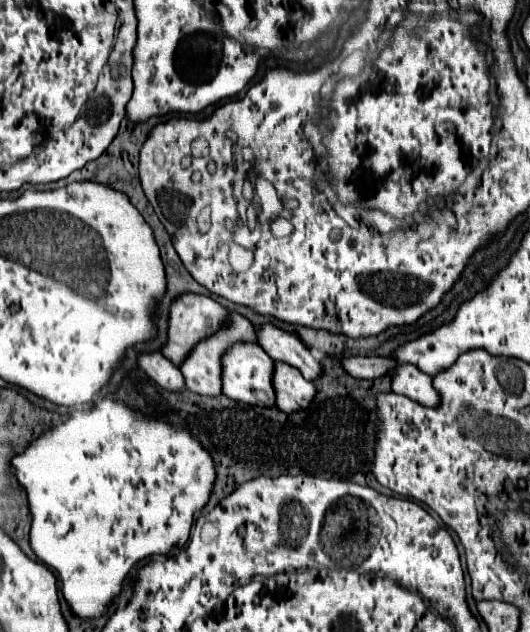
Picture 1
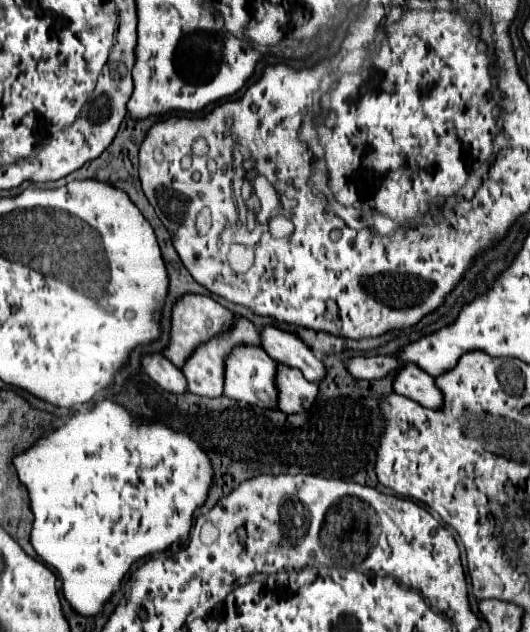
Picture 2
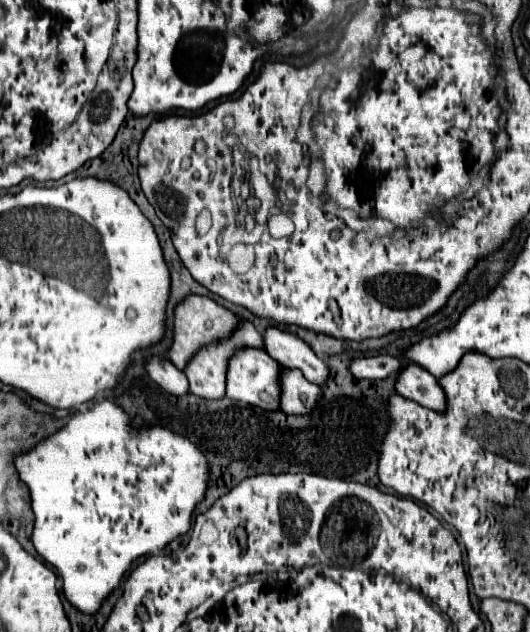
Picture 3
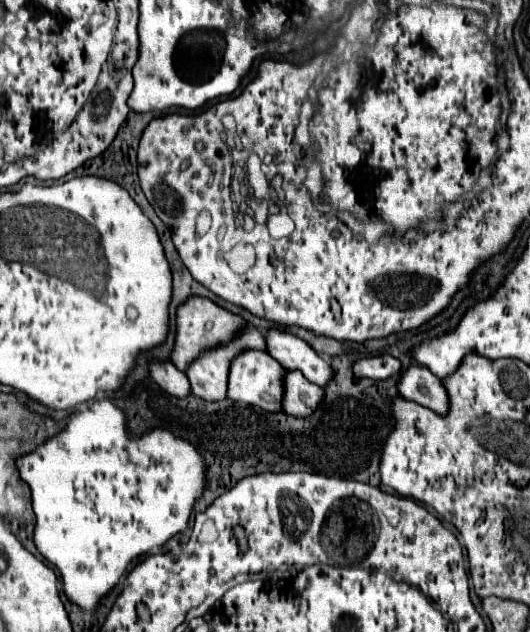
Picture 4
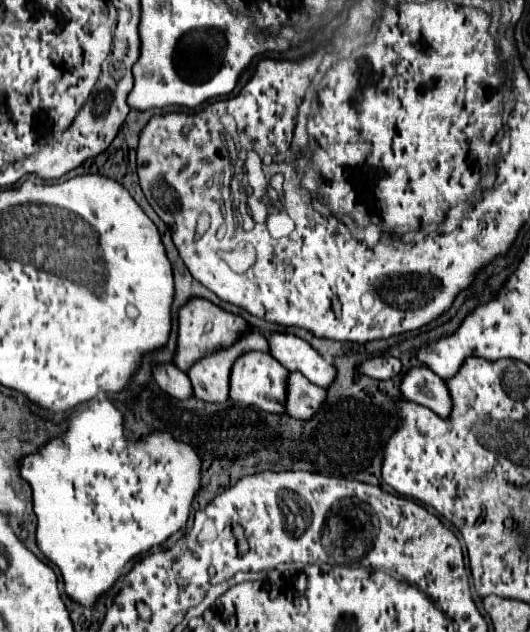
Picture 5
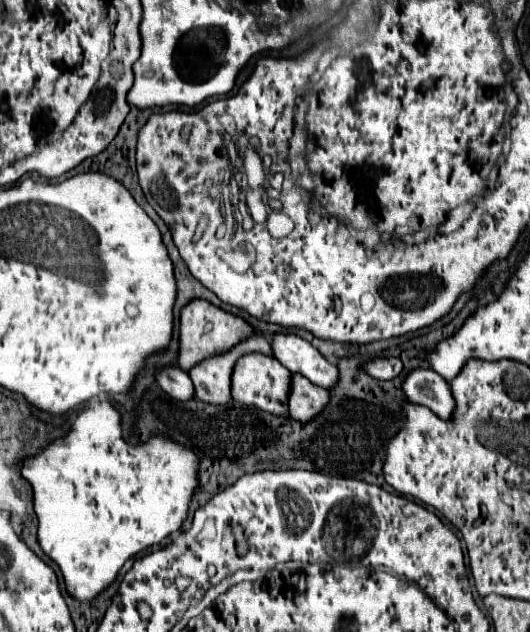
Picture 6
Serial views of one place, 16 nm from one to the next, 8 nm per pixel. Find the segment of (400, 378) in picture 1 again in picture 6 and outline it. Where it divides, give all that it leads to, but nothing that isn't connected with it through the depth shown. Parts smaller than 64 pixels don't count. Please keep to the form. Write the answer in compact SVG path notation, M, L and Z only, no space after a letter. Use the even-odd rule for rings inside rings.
M430 368L412 370L404 380L402 388L410 402L430 408L442 420L452 420L452 414L456 408L452 388L450 388L450 382L444 380L438 372Z

